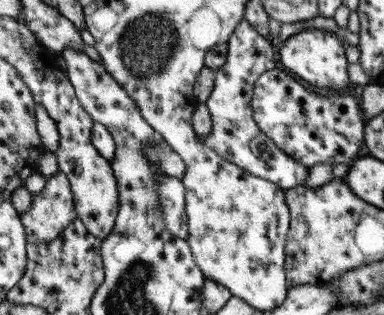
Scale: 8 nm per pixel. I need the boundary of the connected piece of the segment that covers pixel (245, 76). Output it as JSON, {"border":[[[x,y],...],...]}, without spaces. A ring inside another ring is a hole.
{"border":[[[243,18],[229,35],[226,46],[225,62],[214,71],[212,91],[204,102],[210,114],[212,129],[207,136],[199,138],[200,143],[238,169],[273,182],[273,185],[281,190],[298,186],[299,182],[304,181],[302,178],[308,175],[308,167],[281,152],[274,142],[259,130],[252,118],[250,107],[256,78],[266,70],[278,66],[273,56],[273,40],[257,34]]]}

